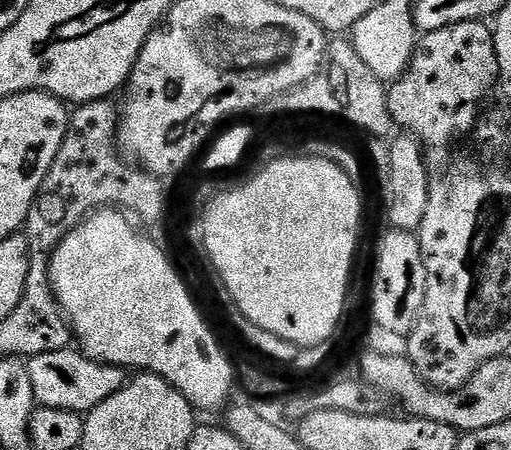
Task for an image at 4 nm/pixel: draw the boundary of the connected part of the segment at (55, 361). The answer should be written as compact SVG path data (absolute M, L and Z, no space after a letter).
M78 349L35 355L29 360L29 365L35 404L61 411L89 413L101 402L107 401L108 397L112 397L128 380L123 368L114 367L110 363L98 363Z

